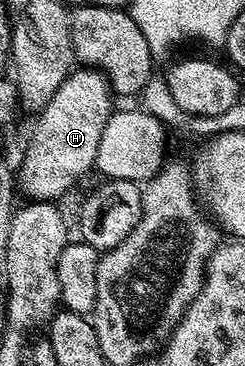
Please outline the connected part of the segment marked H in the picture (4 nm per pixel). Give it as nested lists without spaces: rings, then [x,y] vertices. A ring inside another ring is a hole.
[[[76,69],[58,85],[58,93],[39,111],[24,160],[18,167],[18,187],[32,201],[60,201],[60,198],[96,166],[98,141],[102,141],[102,129],[114,110],[113,92],[107,79],[99,71]]]

